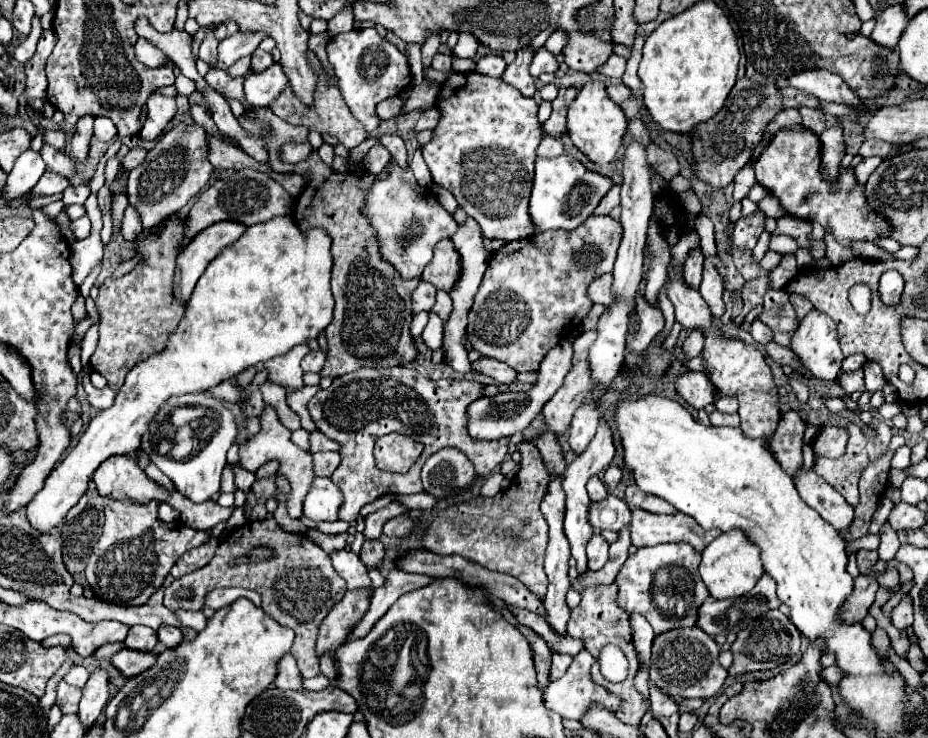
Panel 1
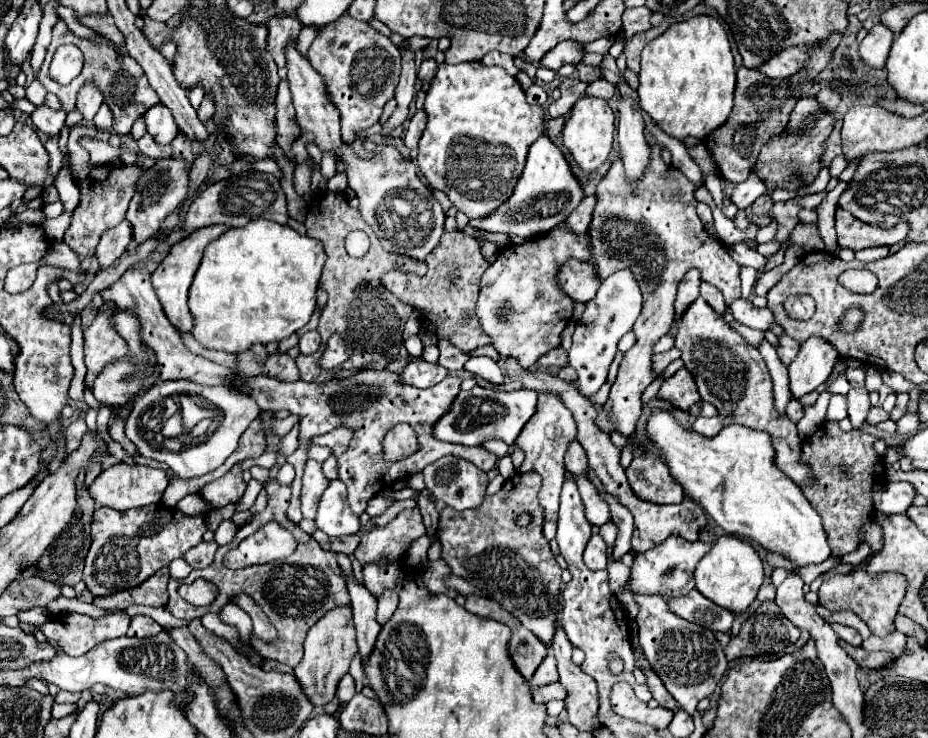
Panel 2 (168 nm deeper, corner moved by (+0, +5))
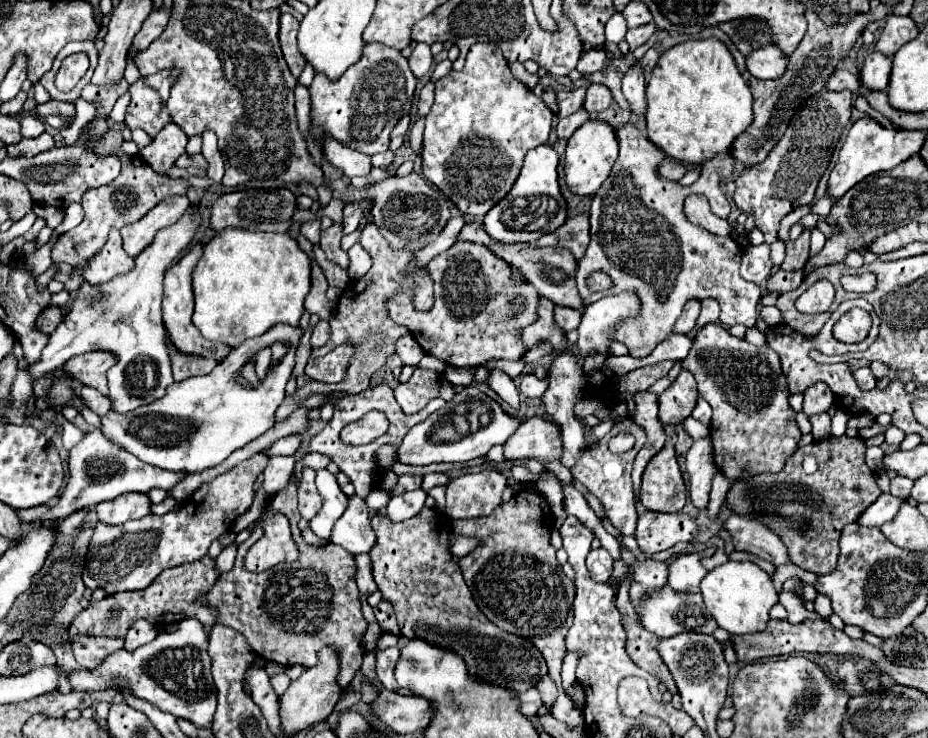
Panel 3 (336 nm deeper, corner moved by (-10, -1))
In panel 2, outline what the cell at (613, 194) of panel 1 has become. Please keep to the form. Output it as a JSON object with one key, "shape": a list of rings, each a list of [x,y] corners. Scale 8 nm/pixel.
{"shape":[[[587,196],[581,204],[579,204],[579,208],[567,218],[567,226],[573,230],[573,232],[587,232],[587,228],[589,228],[589,224],[591,224],[591,220],[593,220],[593,210],[595,210],[595,206],[597,206],[597,196]]]}

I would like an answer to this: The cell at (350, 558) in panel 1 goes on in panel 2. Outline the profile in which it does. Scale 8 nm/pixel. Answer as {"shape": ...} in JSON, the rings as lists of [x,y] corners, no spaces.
{"shape":[[[345,576],[351,604],[353,604],[353,620],[357,628],[357,646],[363,660],[373,650],[373,642],[377,638],[377,632],[381,630],[381,624],[375,620],[377,612],[377,600],[373,600],[373,594],[353,576]]]}

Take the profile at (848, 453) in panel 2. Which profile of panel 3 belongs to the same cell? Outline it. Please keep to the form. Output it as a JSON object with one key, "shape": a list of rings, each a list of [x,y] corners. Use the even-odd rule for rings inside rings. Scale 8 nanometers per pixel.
{"shape":[[[827,438],[799,448],[779,474],[753,474],[735,480],[727,492],[727,506],[739,516],[763,520],[779,534],[791,554],[791,562],[815,574],[835,570],[841,528],[879,498],[881,490],[865,464],[865,442],[861,438]],[[773,516],[783,520],[775,522]],[[805,528],[805,530],[801,530]]]}

